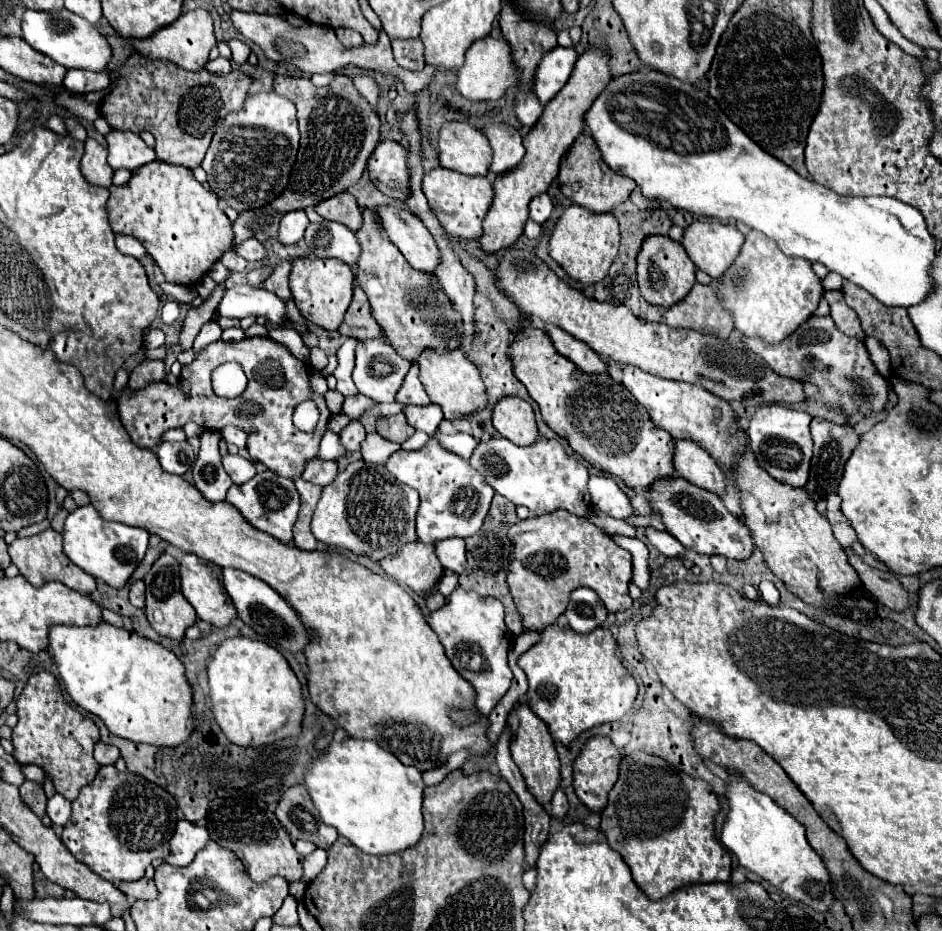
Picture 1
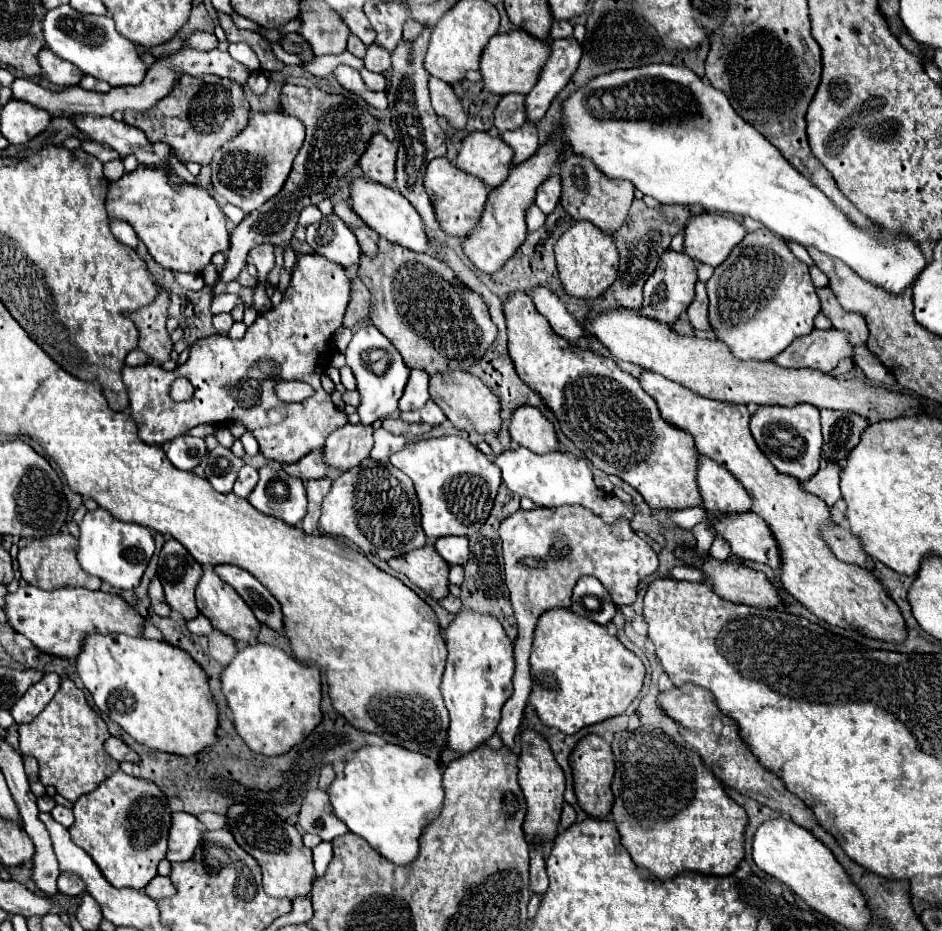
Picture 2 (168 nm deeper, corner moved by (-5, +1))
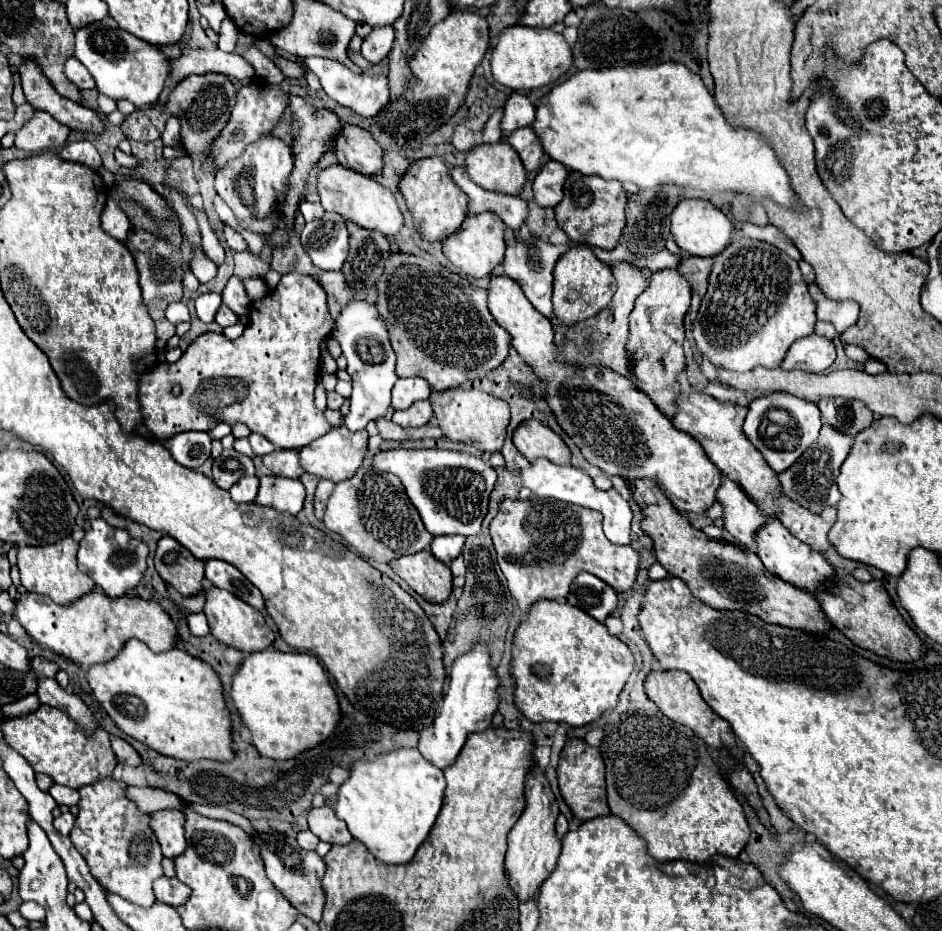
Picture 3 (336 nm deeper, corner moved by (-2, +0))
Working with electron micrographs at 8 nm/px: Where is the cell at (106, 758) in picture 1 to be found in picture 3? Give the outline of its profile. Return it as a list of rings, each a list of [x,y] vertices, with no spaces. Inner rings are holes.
[[[112,737],[110,741],[112,741],[112,751],[114,751],[118,763],[124,763],[124,765],[130,765],[130,767],[138,767],[140,765],[140,755],[136,753],[136,749],[132,745],[128,745],[120,737]]]

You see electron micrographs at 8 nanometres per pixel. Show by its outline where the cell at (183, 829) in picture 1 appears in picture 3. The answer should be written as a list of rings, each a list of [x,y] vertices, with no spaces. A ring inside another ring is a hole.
[[[156,811],[152,813],[152,829],[158,837],[158,843],[162,845],[162,853],[168,859],[176,859],[186,849],[186,837],[184,837],[184,813],[180,811]]]

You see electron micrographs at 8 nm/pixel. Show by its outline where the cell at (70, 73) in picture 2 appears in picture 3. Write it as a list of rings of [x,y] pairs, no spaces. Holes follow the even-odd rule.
[[[74,57],[66,59],[64,63],[64,75],[78,87],[78,89],[94,89],[94,79],[90,77],[88,69]]]

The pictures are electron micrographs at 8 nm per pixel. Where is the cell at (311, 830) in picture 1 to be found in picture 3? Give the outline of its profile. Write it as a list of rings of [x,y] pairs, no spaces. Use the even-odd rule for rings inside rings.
[[[324,805],[324,807],[314,807],[308,813],[308,829],[322,841],[328,841],[330,845],[346,845],[352,841],[352,835],[348,831],[348,827],[336,819],[336,813],[332,807]]]

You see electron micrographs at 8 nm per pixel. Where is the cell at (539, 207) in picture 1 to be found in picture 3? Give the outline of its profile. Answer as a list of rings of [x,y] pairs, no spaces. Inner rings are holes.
[[[548,161],[534,179],[534,199],[540,207],[556,207],[562,201],[562,185],[568,169],[558,161]]]

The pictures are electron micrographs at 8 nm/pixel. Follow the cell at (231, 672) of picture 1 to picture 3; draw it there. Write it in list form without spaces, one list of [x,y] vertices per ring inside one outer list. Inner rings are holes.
[[[264,649],[250,653],[232,679],[232,701],[244,725],[252,733],[252,745],[268,759],[292,759],[332,735],[340,707],[336,693],[320,667],[308,653],[282,653]]]

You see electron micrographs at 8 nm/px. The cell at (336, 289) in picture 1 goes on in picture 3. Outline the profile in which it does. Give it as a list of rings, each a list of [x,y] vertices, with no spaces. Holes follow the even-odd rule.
[[[286,273],[270,295],[252,301],[248,325],[236,341],[224,339],[222,333],[204,333],[190,343],[182,359],[176,363],[160,363],[152,371],[140,375],[138,403],[142,409],[144,427],[154,439],[164,441],[184,431],[208,431],[220,421],[226,421],[228,425],[240,421],[248,425],[252,433],[266,437],[276,449],[300,451],[314,439],[334,429],[326,421],[324,413],[314,405],[314,389],[320,371],[320,343],[330,337],[332,329],[334,319],[328,311],[328,293],[320,281],[310,273]],[[174,385],[182,387],[178,397],[172,395]]]

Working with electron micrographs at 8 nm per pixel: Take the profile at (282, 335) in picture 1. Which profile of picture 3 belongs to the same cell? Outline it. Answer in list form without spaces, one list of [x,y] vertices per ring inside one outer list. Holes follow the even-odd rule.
[[[224,227],[224,235],[226,235],[226,243],[228,243],[234,251],[246,251],[246,249],[248,249],[246,241],[244,241],[236,231],[232,231],[230,227]]]

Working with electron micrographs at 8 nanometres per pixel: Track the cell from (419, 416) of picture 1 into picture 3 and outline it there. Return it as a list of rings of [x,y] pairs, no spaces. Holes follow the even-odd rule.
[[[424,399],[424,401],[416,401],[414,405],[410,405],[410,409],[396,411],[392,421],[402,427],[422,427],[430,421],[430,417],[432,417],[432,407],[430,407],[430,401]]]

